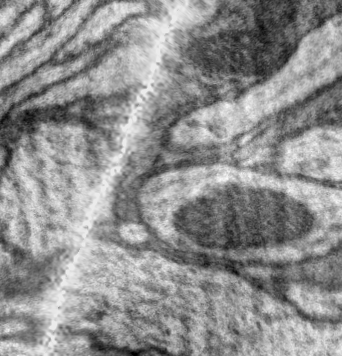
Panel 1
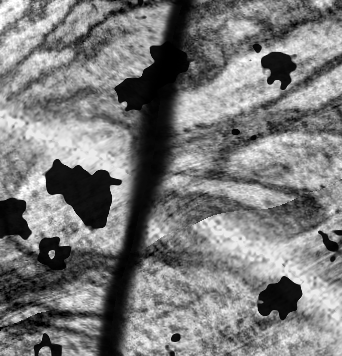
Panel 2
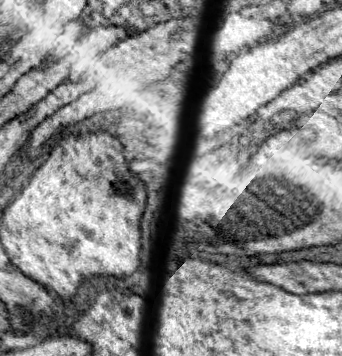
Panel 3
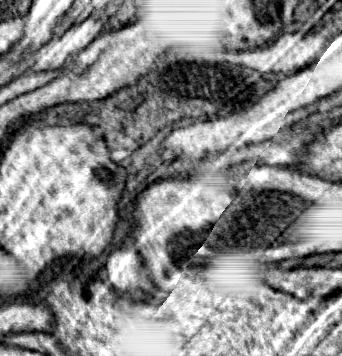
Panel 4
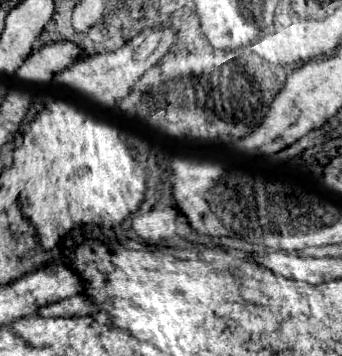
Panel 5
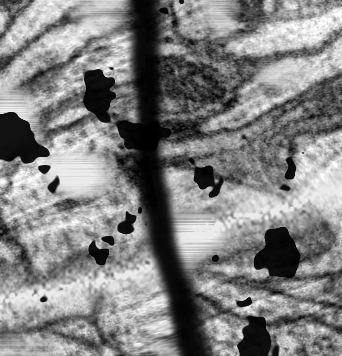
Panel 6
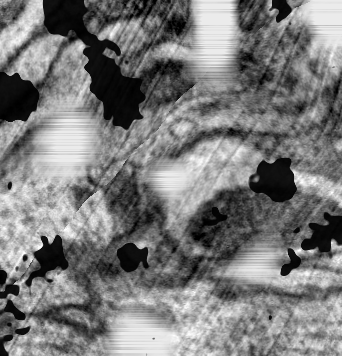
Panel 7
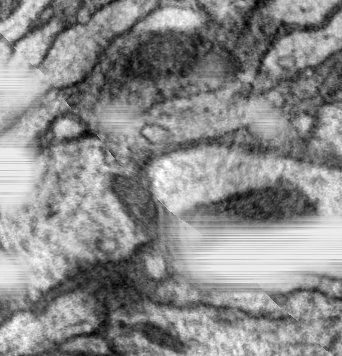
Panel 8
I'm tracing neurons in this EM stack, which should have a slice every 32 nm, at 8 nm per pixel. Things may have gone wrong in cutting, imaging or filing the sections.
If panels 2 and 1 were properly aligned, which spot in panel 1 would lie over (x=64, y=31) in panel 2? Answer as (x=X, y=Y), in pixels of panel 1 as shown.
(x=74, y=44)

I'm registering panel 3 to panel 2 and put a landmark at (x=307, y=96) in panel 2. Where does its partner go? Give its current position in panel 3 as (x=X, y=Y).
(x=304, y=95)

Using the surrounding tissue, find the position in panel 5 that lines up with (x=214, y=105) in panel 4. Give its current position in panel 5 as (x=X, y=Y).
(x=225, y=121)

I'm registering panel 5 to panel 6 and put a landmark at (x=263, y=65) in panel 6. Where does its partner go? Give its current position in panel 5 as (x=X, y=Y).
(x=291, y=73)

